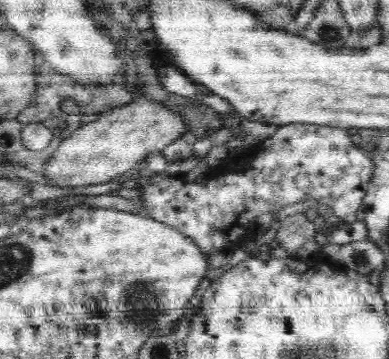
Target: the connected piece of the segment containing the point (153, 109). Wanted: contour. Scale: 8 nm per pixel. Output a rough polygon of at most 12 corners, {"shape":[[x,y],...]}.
{"shape":[[148,96],[62,140],[48,185],[102,184],[189,130]]}

